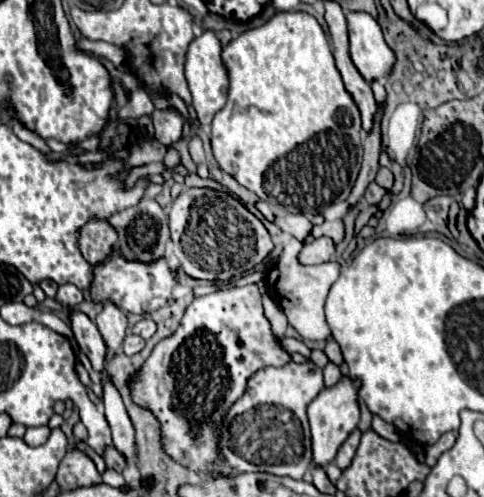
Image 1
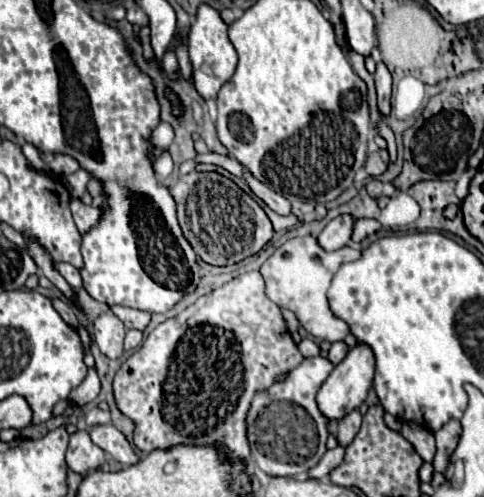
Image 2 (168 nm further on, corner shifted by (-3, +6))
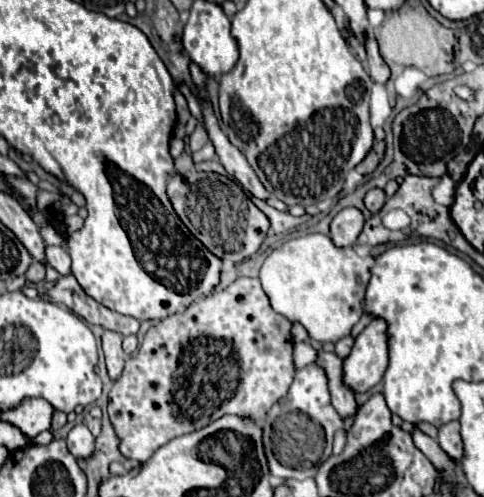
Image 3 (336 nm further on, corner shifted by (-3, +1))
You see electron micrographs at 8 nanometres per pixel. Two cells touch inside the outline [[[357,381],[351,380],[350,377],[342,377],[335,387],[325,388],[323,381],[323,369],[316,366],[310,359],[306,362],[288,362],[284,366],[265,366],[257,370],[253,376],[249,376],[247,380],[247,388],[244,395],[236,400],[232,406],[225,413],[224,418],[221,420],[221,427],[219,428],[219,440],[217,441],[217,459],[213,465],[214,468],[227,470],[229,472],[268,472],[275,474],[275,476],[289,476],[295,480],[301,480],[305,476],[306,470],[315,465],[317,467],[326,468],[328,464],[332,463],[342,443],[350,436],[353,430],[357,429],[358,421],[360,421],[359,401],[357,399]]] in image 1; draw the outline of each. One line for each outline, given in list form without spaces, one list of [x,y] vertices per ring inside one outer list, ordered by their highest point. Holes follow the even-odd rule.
[[[310,359],[302,363],[291,361],[284,364],[284,366],[265,366],[264,368],[257,370],[253,376],[249,376],[244,395],[230,406],[228,412],[225,413],[224,418],[221,420],[219,440],[217,441],[217,455],[219,455],[219,459],[213,463],[214,468],[227,470],[229,472],[268,472],[269,474],[275,474],[275,476],[289,476],[289,478],[295,478],[295,480],[303,479],[306,470],[313,465],[311,434],[307,417],[307,409],[310,402],[312,402],[312,400],[322,392],[324,387],[323,369],[316,366],[316,364],[314,364]]]
[[[342,377],[335,387],[323,388],[322,392],[310,402],[307,417],[311,434],[312,462],[317,467],[326,468],[332,463],[342,443],[357,429],[360,421],[357,381]]]

